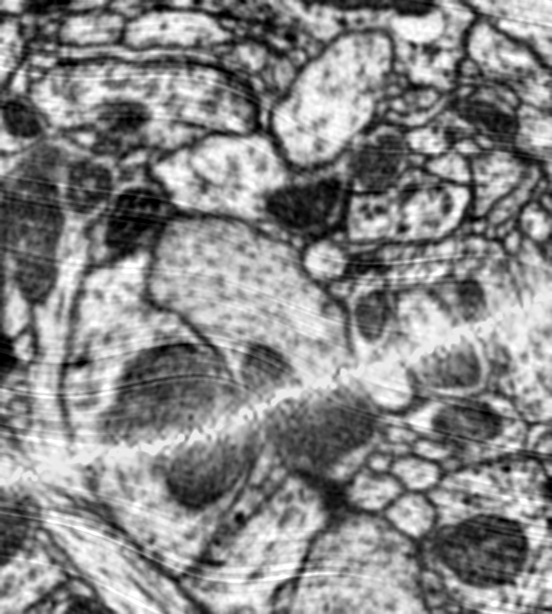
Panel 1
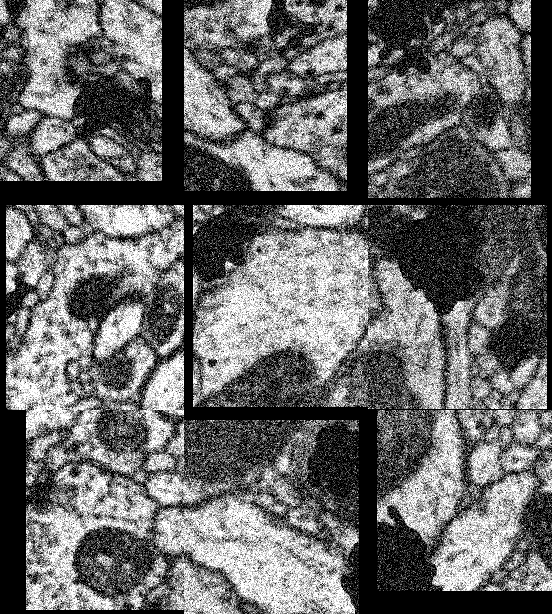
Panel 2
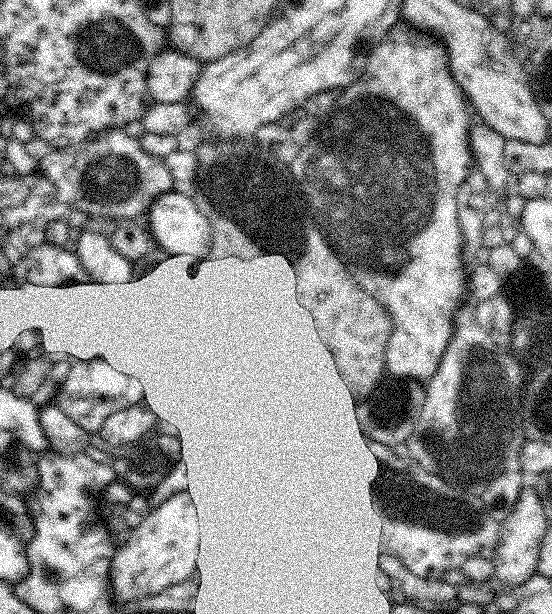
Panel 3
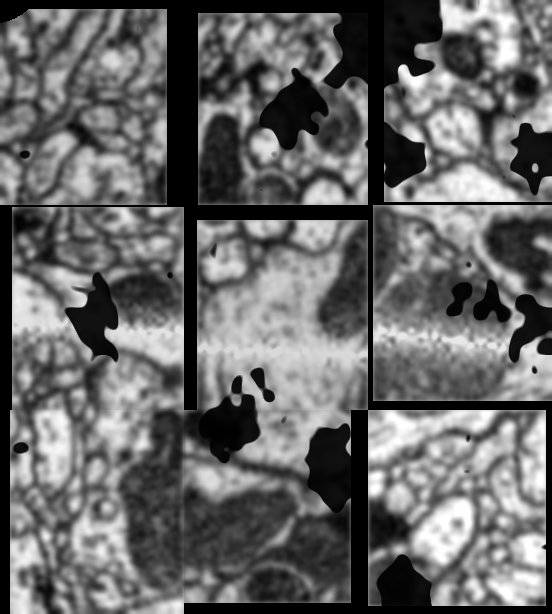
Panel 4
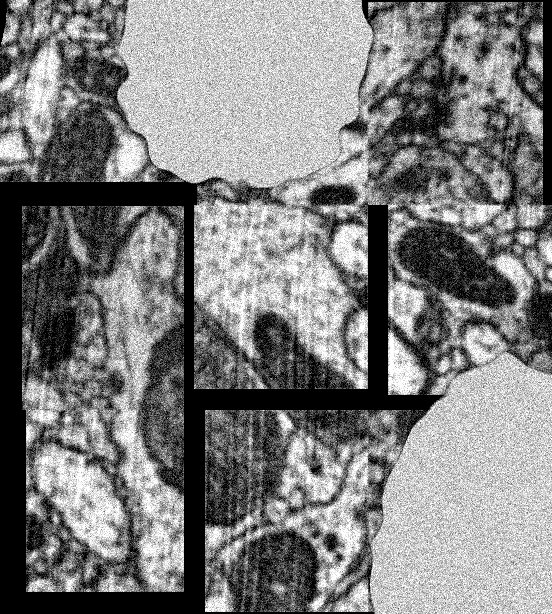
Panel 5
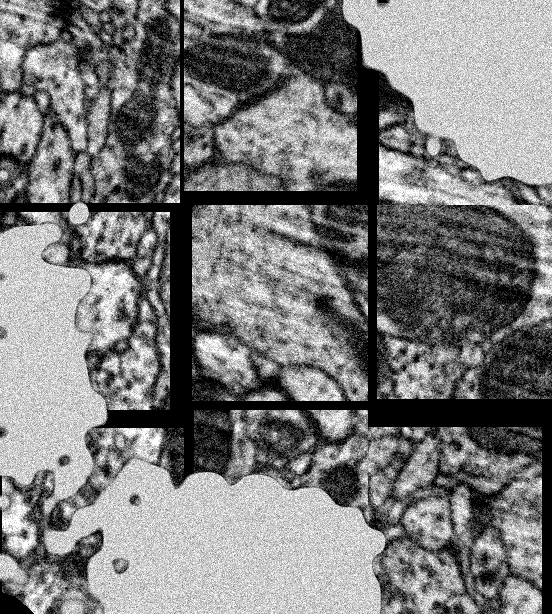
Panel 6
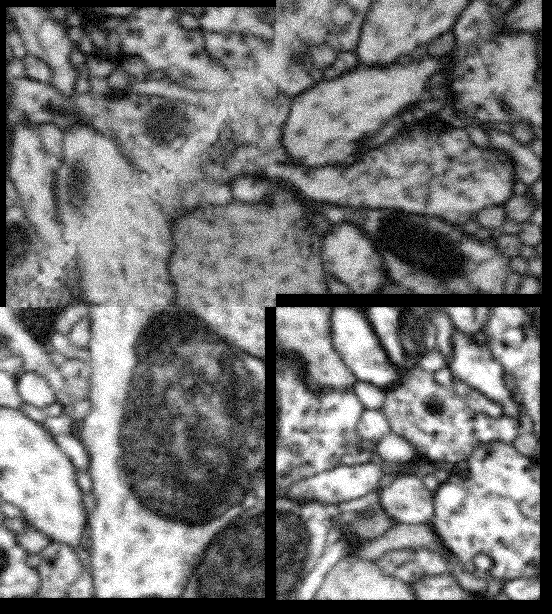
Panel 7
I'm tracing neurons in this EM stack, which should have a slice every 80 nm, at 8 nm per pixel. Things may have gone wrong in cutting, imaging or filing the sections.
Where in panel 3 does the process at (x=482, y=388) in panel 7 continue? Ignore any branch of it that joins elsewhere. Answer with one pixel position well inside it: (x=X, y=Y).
(x=105, y=266)

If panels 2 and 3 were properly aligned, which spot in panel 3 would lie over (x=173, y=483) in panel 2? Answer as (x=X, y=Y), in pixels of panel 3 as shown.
(x=168, y=126)

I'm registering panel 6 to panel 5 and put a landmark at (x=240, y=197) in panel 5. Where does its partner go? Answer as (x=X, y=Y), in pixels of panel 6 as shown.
(x=148, y=225)

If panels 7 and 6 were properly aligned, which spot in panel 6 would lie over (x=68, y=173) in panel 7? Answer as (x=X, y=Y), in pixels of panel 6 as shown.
(x=207, y=52)

